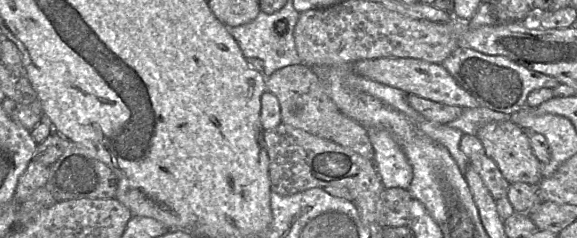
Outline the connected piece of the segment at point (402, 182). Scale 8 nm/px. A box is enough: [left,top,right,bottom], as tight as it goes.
[368,128,413,189]

